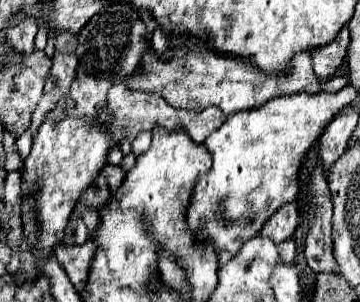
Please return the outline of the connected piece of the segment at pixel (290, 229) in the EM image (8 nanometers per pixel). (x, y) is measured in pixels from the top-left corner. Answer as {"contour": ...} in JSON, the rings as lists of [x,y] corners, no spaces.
{"contour":[[[288,203],[280,211],[276,211],[272,219],[264,223],[264,227],[260,229],[260,235],[272,239],[274,243],[282,243],[294,235],[296,227],[298,227],[298,205]]]}

